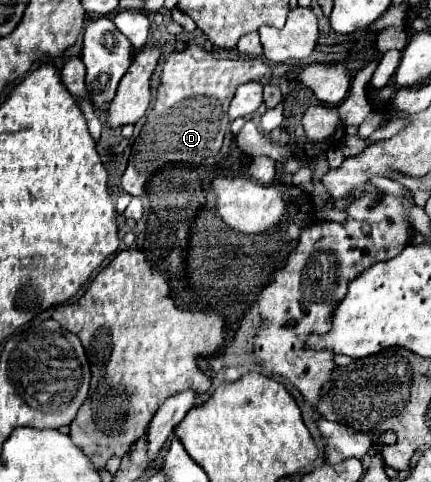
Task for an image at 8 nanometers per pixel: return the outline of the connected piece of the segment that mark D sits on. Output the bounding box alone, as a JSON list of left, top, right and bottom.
[121,44,269,196]

